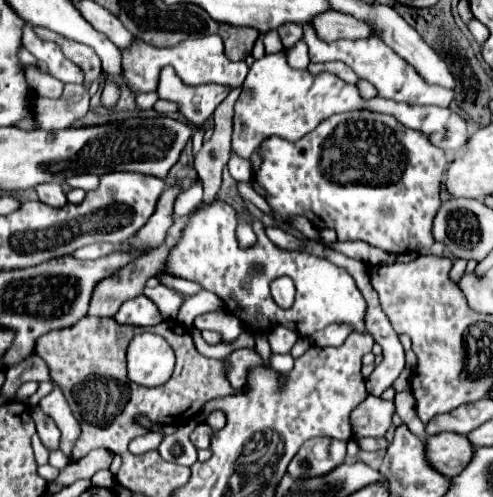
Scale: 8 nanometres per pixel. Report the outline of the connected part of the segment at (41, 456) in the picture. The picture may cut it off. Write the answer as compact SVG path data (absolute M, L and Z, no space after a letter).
M38 437L32 439L32 447L34 447L34 455L36 455L36 463L44 465L48 463L48 449L42 445L42 441Z

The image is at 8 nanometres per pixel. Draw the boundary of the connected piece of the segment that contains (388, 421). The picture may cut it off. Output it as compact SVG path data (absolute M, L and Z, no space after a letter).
M368 395L366 401L352 411L352 431L356 437L384 437L392 427L394 413L394 401Z

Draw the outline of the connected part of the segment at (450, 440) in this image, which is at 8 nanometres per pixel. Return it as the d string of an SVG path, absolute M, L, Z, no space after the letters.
M438 433L428 437L426 457L428 461L446 477L456 477L464 471L464 465L472 461L474 445L466 435L460 433Z

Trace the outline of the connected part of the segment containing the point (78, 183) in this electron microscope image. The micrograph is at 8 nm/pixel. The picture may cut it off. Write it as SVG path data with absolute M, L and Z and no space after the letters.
M86 173L86 175L74 175L74 177L68 179L68 185L70 185L70 187L80 187L80 189L84 189L84 191L96 189L98 183L100 183L98 177L96 177L96 175L90 175L90 173Z

